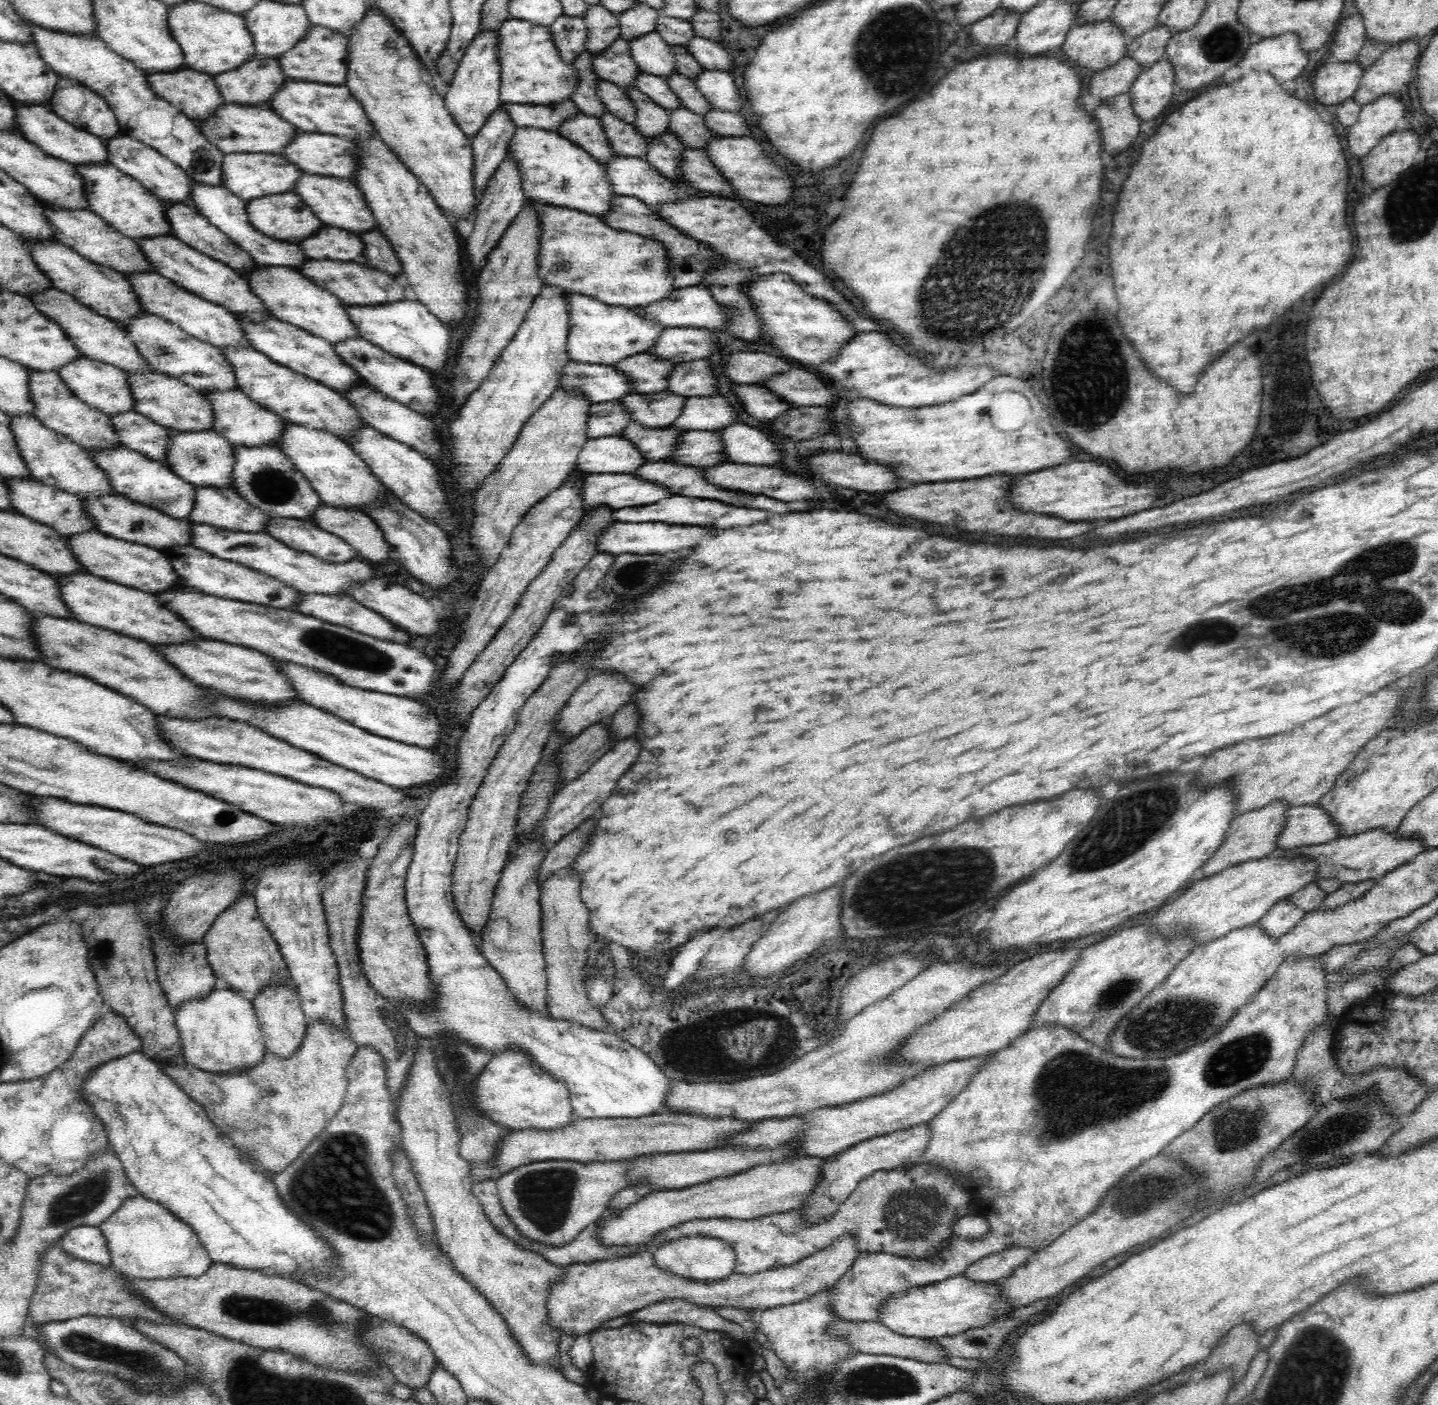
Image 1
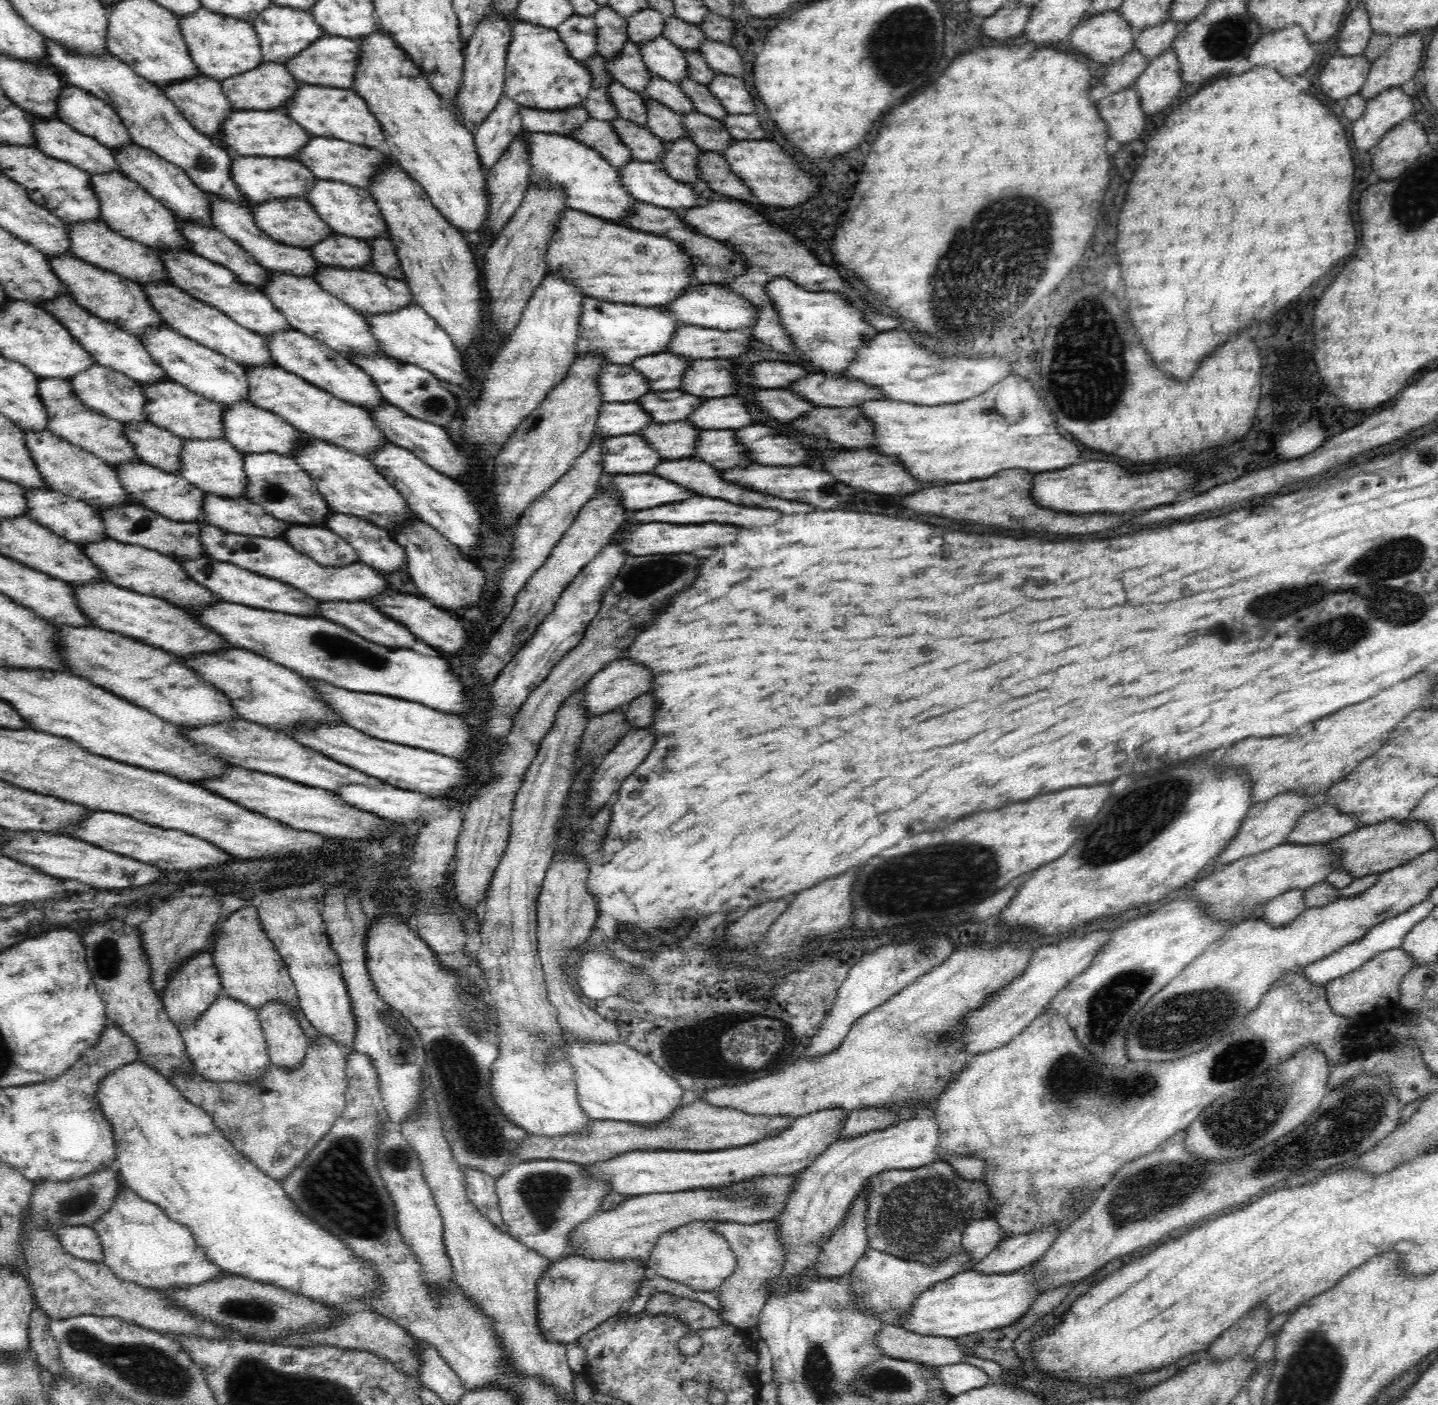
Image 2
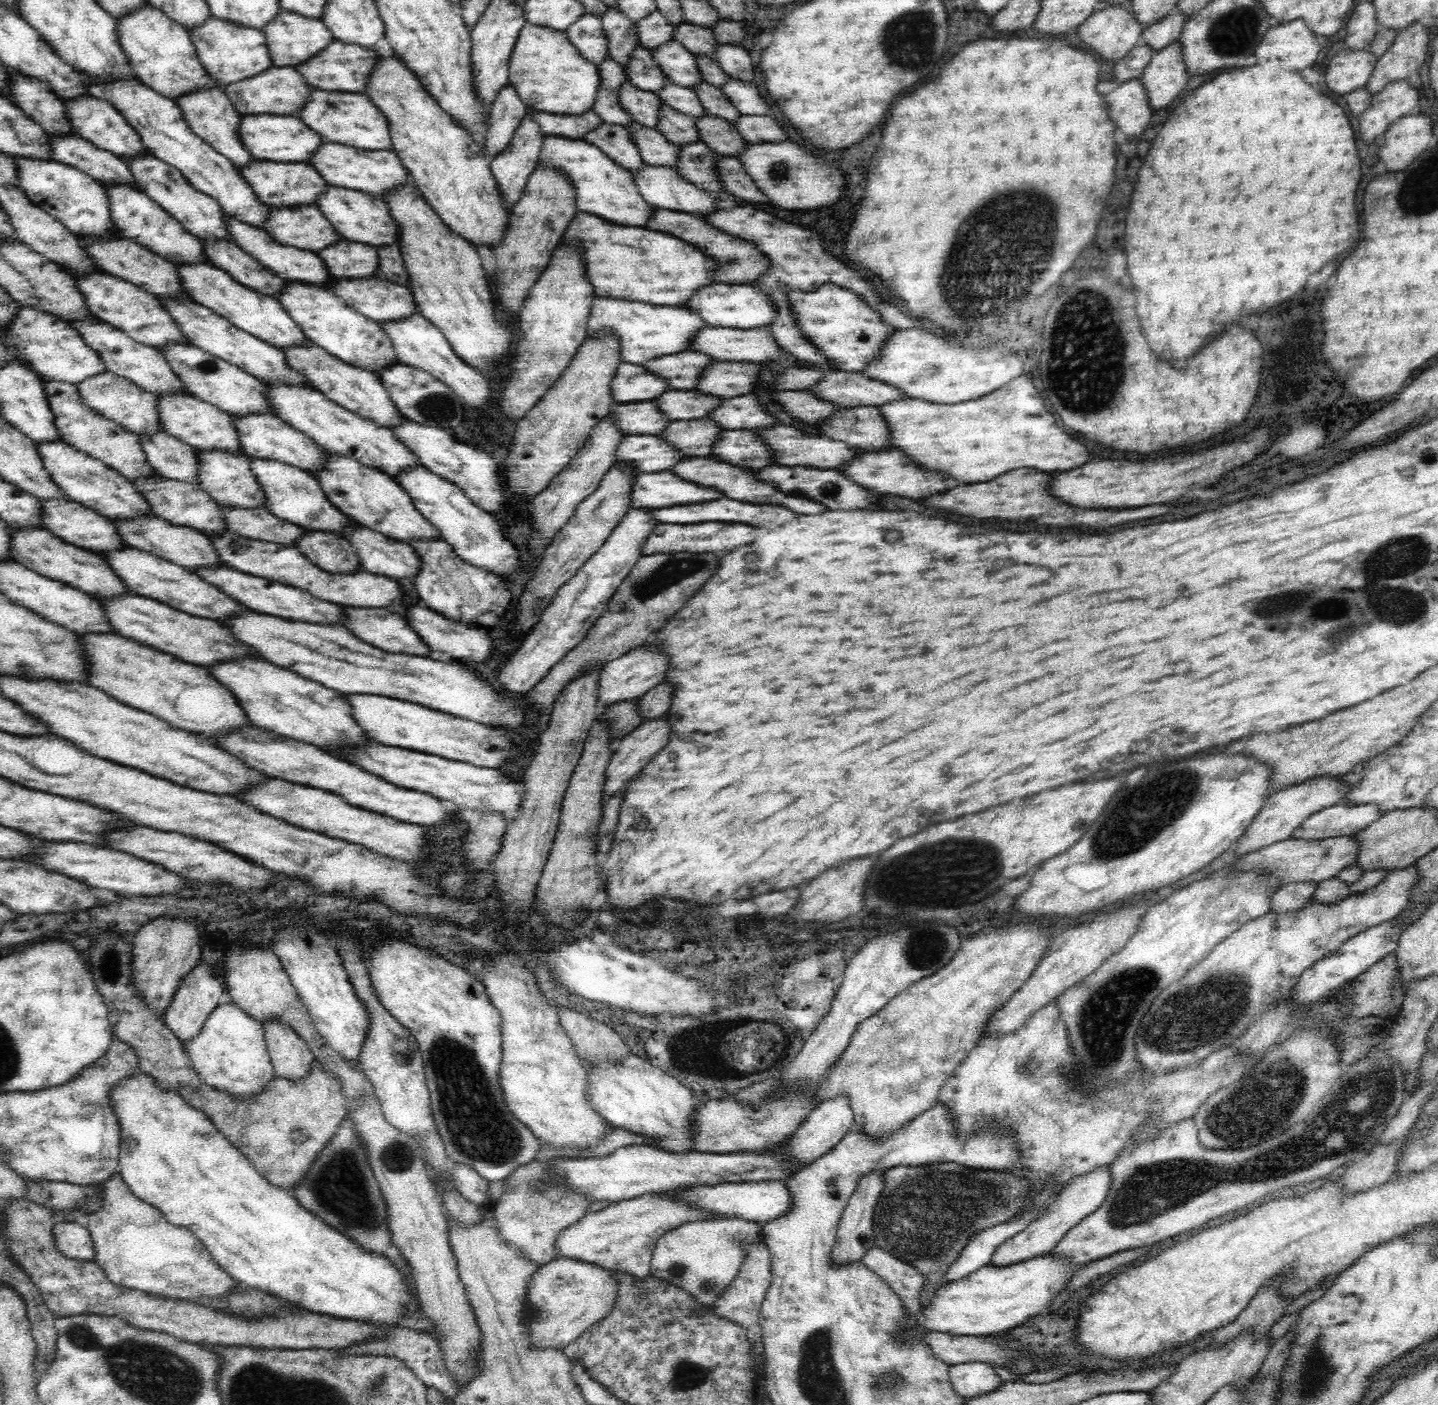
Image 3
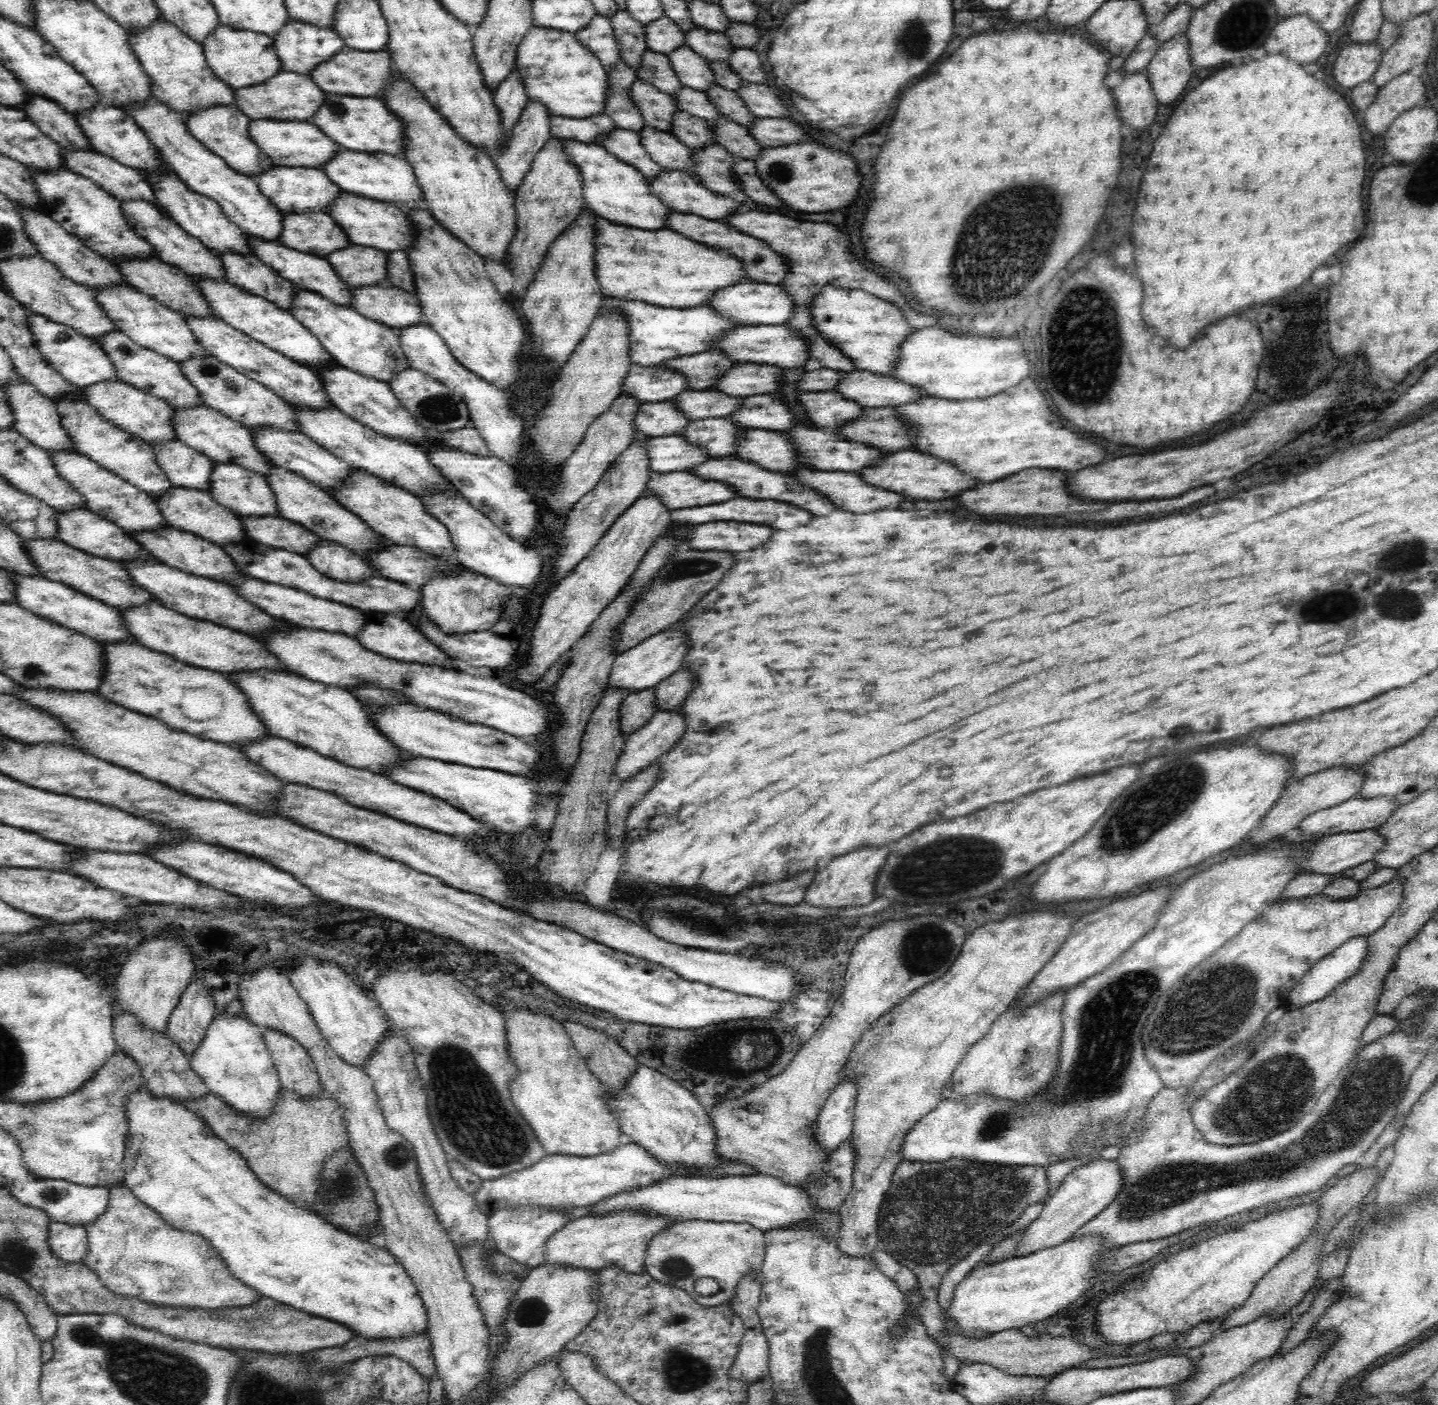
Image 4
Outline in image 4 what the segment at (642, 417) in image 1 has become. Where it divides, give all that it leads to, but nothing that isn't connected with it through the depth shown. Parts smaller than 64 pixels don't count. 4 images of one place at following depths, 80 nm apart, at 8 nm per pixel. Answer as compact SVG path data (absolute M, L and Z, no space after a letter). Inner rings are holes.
M717 389L688 390L674 400L690 420L724 418L740 410L742 396L728 396Z

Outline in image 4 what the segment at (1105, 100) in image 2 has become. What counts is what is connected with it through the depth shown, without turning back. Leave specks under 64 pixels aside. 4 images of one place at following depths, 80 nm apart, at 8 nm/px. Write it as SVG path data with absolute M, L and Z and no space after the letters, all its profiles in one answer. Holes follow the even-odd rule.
M1146 69L1125 74L1123 82L1112 91L1117 102L1117 113L1124 124L1144 130L1154 122L1158 103Z

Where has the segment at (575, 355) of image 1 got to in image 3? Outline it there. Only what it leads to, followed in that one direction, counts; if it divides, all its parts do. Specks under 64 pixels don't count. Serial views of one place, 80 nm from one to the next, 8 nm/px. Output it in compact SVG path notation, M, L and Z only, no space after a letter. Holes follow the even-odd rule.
M596 297L593 300L593 304L591 305L590 316L587 319L587 338L596 338L598 334L613 334L616 339L619 341L619 352L620 358L624 363L630 363L635 365L643 365L645 362L649 360L657 359L661 356L680 354L681 352L691 350L691 342L695 339L695 336L706 327L712 327L704 322L703 318L700 318L700 315L694 310L694 312L690 312L690 310L686 310L686 306L684 307L657 307L652 304L639 303L638 301L627 301L620 299L602 299Z

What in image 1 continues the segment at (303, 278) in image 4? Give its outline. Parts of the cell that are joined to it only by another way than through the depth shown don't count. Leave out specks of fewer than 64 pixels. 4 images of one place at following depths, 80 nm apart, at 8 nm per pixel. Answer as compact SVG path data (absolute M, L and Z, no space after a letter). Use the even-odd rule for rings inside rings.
M194 181L191 184L190 202L195 205L195 209L210 224L217 227L219 231L222 231L231 241L243 248L244 251L251 254L256 266L282 265L298 270L300 265L308 260L299 245L285 243L271 236L266 236L262 231L256 231L247 216L247 203L230 193L227 188L216 185L203 185L201 182Z

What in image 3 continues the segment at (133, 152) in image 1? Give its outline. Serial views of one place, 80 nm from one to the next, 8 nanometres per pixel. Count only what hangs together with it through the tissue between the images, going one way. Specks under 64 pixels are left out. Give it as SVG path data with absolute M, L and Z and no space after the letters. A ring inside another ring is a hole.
M149 153L140 154L136 158L128 158L126 164L130 168L131 176L138 182L142 191L158 203L170 217L173 217L182 226L182 229L198 237L201 241L233 241L227 232L224 214L218 201L194 189L177 168L170 167L170 164L158 160Z

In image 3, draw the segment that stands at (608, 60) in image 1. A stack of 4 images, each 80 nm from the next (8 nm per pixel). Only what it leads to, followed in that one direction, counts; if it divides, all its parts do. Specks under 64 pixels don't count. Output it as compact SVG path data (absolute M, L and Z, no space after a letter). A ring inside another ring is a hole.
M642 46L633 50L630 62L625 66L625 73L627 80L640 90L657 93L671 84L668 75L662 74L651 51Z

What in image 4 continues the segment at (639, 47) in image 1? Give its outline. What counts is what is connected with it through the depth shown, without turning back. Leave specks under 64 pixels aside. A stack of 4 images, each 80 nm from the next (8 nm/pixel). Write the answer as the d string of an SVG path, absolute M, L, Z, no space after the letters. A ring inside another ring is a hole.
M684 45L674 48L674 51L667 55L683 86L706 92L708 88L718 85L715 74L709 67L709 61L690 47Z

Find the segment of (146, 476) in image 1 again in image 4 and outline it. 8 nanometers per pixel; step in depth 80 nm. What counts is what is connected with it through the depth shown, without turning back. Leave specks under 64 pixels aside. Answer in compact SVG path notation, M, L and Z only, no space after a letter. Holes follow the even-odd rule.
M174 486L164 495L158 496L155 504L170 527L194 533L194 535L198 535L202 539L220 546L220 548L228 543L239 543L250 539L243 524L241 524L240 517L218 504L208 491L202 492L200 489L185 489Z

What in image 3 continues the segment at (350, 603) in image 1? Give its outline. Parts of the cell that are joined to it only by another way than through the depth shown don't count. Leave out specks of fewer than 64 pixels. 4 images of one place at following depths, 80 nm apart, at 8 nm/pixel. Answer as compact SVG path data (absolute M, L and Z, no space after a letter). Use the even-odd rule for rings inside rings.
M343 608L343 622L346 629L359 640L373 645L386 653L404 653L412 656L430 657L432 648L407 624L407 619L384 608Z

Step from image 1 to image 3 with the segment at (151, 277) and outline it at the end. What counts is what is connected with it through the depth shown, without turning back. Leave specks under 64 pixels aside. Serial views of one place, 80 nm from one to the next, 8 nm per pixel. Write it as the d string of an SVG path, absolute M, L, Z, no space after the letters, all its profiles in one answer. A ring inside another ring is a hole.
M161 298L160 303L171 314L175 323L179 324L178 328L191 344L204 352L238 365L242 371L250 373L250 376L260 381L284 381L287 385L312 387L304 375L287 366L282 350L260 340L257 336L252 336L249 332L236 328L229 320L209 308L196 301L187 301L185 298Z

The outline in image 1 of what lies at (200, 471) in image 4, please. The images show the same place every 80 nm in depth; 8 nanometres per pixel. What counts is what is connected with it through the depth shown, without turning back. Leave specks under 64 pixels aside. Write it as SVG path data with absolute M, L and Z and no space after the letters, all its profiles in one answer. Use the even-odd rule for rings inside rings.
M136 411L117 413L110 417L112 427L115 429L115 433L124 447L143 453L149 457L150 460L158 461L158 463L165 464L166 467L169 468L166 457L168 448L168 430L165 427L154 423L154 421Z

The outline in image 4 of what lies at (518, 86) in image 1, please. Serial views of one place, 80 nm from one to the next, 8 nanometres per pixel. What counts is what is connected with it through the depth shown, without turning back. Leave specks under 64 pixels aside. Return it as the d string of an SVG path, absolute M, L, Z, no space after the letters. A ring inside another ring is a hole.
M529 28L519 42L515 68L525 82L527 98L542 102L550 114L574 119L605 114L608 68L587 46L577 41L575 34L553 28Z

